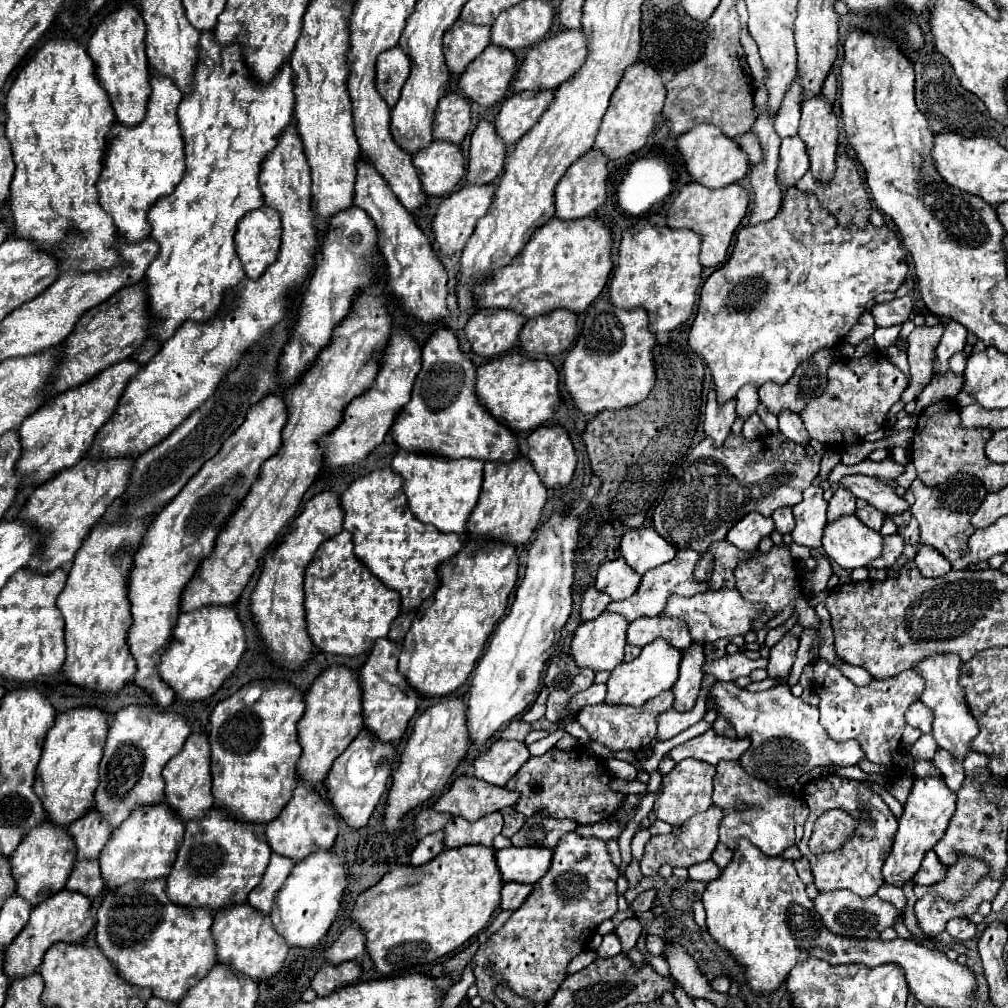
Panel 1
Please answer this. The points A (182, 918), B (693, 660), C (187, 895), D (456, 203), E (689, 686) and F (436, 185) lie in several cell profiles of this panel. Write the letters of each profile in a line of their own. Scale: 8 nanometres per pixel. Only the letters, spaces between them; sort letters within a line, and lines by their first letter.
A
B E
C
D
F

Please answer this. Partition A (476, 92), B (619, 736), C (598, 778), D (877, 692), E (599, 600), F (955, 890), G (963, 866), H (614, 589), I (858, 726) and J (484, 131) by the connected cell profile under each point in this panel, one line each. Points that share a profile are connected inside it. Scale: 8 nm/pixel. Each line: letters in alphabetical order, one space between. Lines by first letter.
A
B
C
D I
E
F G
H
J

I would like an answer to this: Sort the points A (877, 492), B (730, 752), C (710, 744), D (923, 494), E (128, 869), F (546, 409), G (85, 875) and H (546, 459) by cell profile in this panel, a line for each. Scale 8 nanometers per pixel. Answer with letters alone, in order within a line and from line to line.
A
B C
D
E
F
G
H

